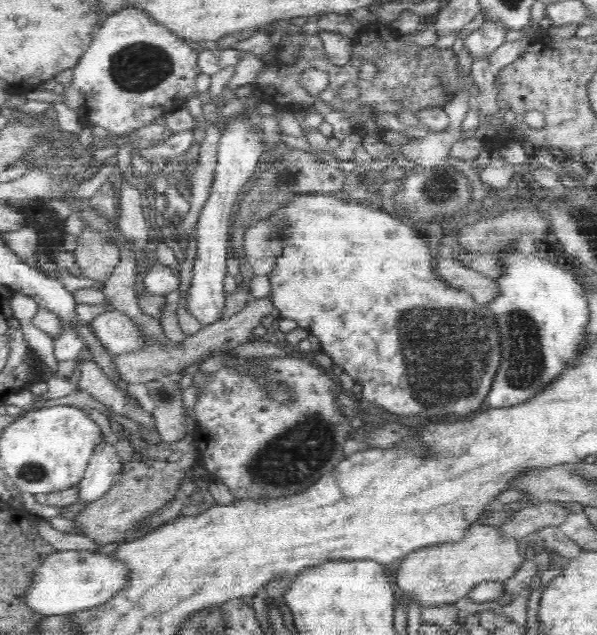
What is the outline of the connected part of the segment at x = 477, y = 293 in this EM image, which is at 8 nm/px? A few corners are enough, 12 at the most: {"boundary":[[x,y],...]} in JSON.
{"boundary":[[457,259],[434,262],[437,277],[486,304],[500,294],[492,279]]}

